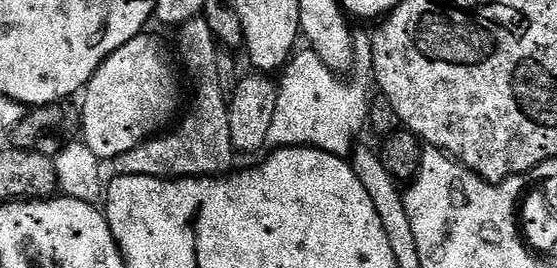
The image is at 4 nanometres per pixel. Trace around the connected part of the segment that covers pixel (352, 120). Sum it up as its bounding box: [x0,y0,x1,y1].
[268,48,370,156]

